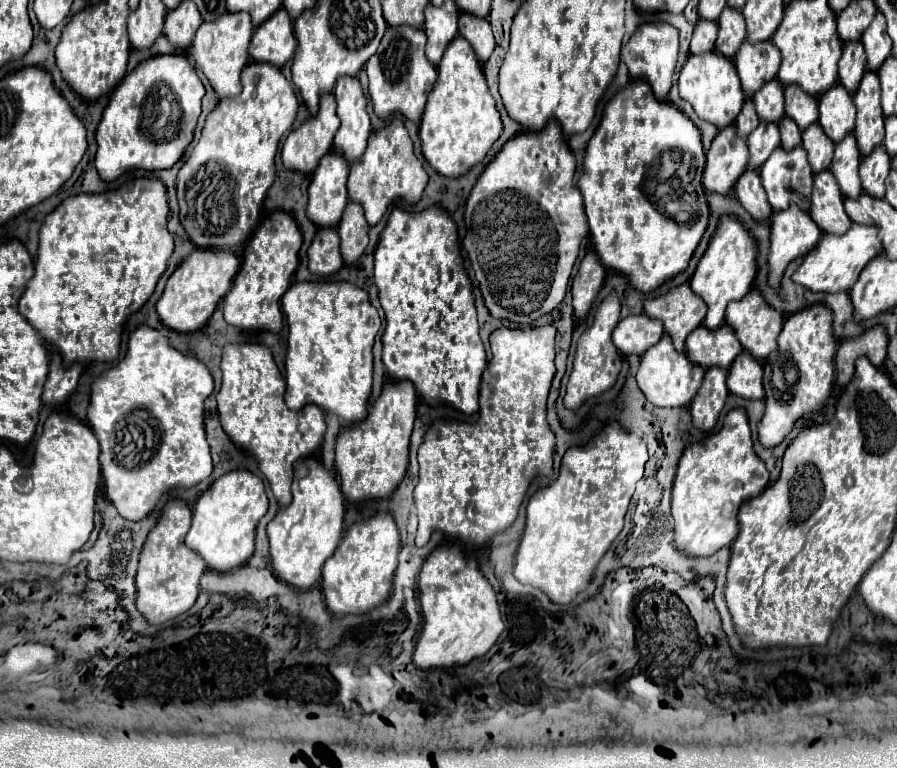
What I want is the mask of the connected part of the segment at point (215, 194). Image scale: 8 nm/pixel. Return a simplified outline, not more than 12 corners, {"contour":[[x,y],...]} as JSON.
{"contour":[[249,63],[177,175],[201,249],[251,239],[297,95]]}

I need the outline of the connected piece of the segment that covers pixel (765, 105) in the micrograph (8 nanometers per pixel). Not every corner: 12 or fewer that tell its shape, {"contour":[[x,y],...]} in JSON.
{"contour":[[777,79],[755,93],[761,121],[783,117],[783,85]]}

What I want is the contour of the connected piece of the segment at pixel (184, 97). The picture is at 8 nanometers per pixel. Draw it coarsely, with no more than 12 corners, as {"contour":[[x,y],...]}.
{"contour":[[185,55],[139,63],[97,127],[103,181],[169,169],[205,87]]}

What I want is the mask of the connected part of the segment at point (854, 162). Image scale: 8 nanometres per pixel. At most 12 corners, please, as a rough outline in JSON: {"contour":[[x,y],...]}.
{"contour":[[855,135],[835,145],[829,171],[843,195],[863,193]]}

